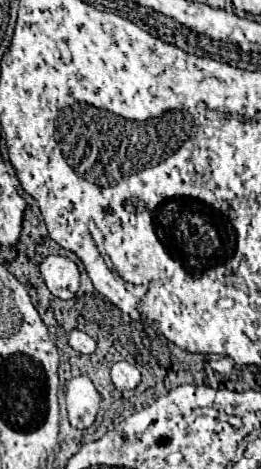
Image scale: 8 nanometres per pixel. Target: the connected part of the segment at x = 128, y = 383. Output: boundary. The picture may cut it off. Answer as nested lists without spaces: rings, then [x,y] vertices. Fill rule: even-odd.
[[[120,361],[120,363],[114,363],[112,369],[112,381],[114,381],[114,387],[116,389],[134,389],[138,383],[140,383],[140,371],[136,369],[136,365],[128,363],[128,361]]]

